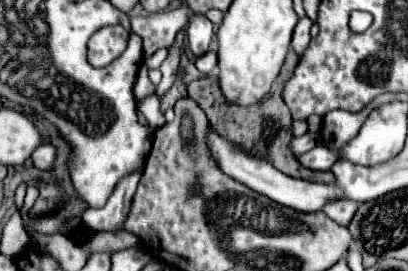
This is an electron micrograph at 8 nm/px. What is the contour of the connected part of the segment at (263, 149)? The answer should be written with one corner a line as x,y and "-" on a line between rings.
290,50
288,56
286,56
286,62
282,66
282,72
278,76
278,80
274,82
274,88
270,92
270,96
262,102
262,104
256,104
256,106
250,106
250,108
238,108
234,104
228,104
218,88
218,80
216,76
204,76
200,80
194,80
188,84
188,96
206,112
208,120
210,120
210,126
220,134
224,136
226,140
242,146
246,152
248,152
248,142
254,142
252,146
252,154
258,154
266,160
270,160
278,170
282,170
284,174
292,176
292,178
302,178
302,180
312,180
312,182
318,182
318,184
334,184
336,178
332,172
314,172
314,170
308,170
308,168
302,168
296,160
294,154
290,154
290,148
288,148
288,142
292,138
292,116
290,116
290,110
282,98
282,90
284,90
284,84
292,78
292,72
298,64
298,56

